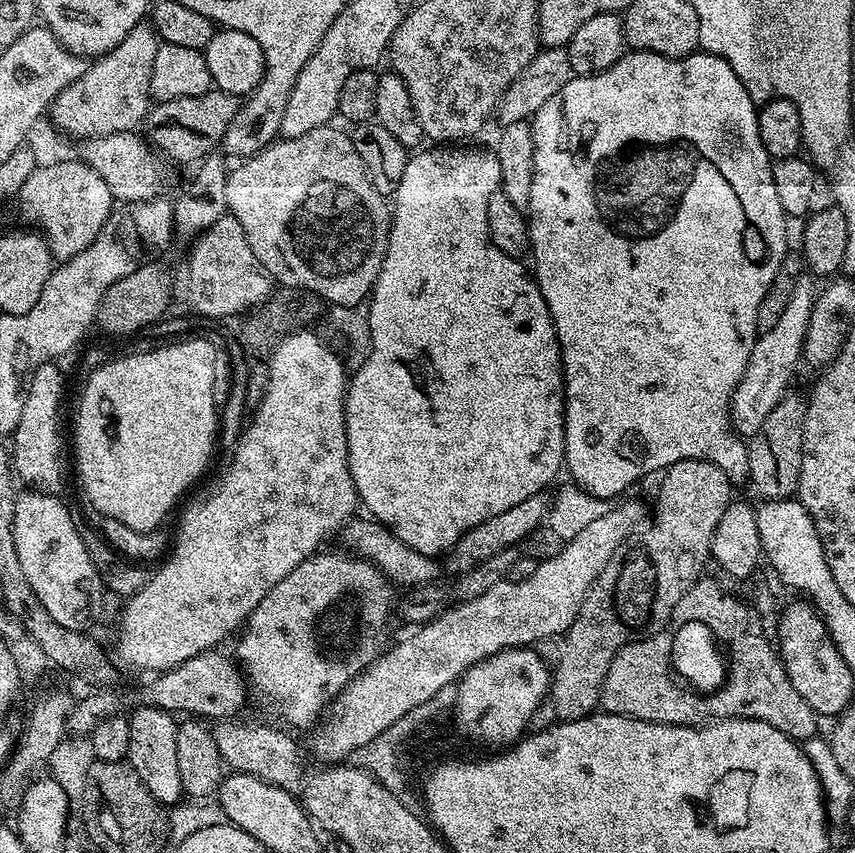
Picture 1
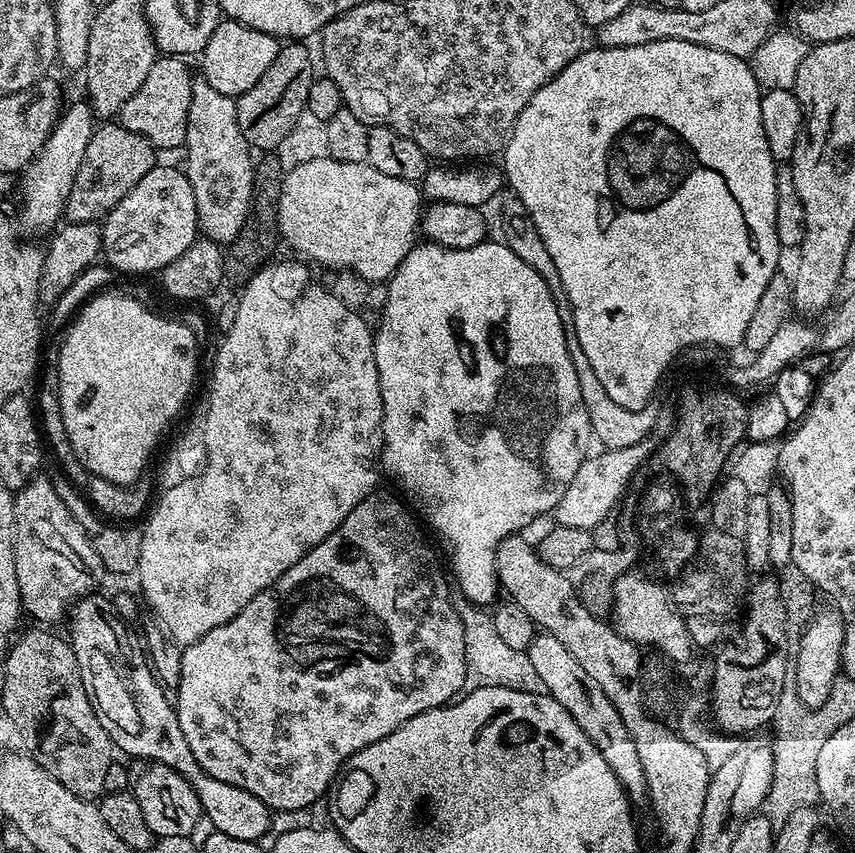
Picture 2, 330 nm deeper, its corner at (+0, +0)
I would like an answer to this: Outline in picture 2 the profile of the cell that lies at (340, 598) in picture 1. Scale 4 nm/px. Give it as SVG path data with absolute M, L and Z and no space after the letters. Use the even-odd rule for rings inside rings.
M377 490L366 498L362 498L362 502L358 502L358 506L354 506L354 510L350 510L350 514L346 514L346 518L338 526L338 530L334 530L334 534L330 534L322 542L318 542L318 546L314 546L314 550L310 550L301 560L294 562L294 566L290 566L290 570L286 570L286 574L282 574L282 578L278 578L269 588L254 594L254 598L250 598L250 602L246 602L246 606L242 606L242 610L238 610L238 614L234 614L234 618L230 618L230 622L226 622L222 626L214 626L214 630L210 630L210 634L202 634L202 638L198 638L193 644L183 645L180 677L178 686L174 690L174 707L178 726L182 726L182 734L186 734L186 746L190 746L198 766L202 766L206 775L218 778L218 782L230 782L230 786L238 786L242 790L254 794L254 798L258 798L270 810L276 811L277 808L280 812L300 812L303 808L310 807L327 788L329 791L330 785L337 779L344 764L354 754L358 754L358 750L366 750L366 746L374 746L374 742L386 738L386 734L394 734L394 730L398 730L398 726L402 726L418 714L429 712L435 708L443 708L445 704L455 701L465 691L466 641L462 639L462 622L458 622L458 614L452 605L450 584L448 588L443 574L440 573L440 564L436 561L431 546L424 541L424 536L420 533L421 525L418 523L417 517L409 511L405 501L399 495L396 496L391 496L390 493L383 492L383 490Z

